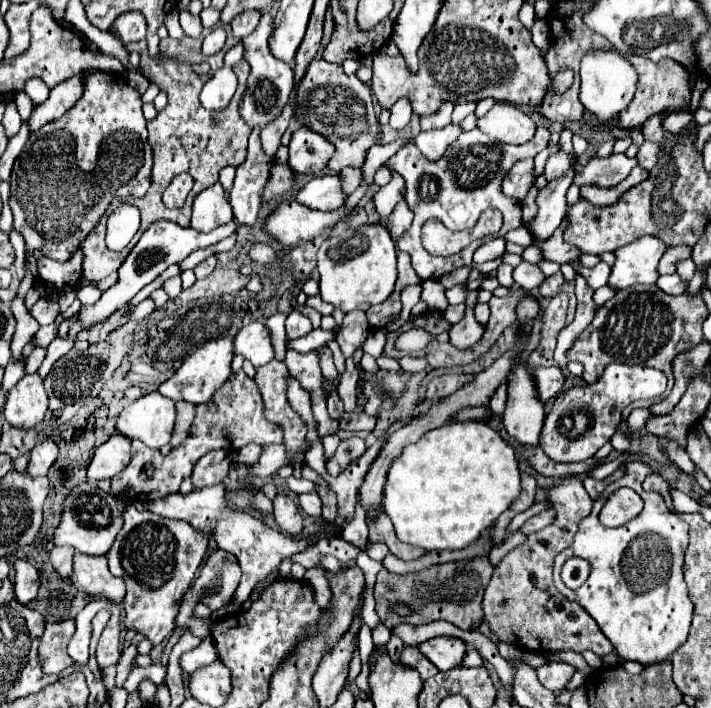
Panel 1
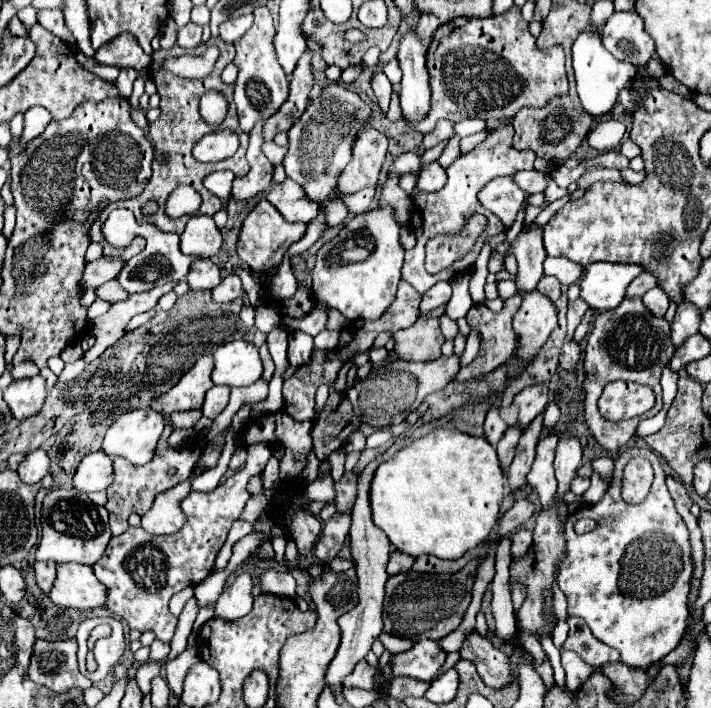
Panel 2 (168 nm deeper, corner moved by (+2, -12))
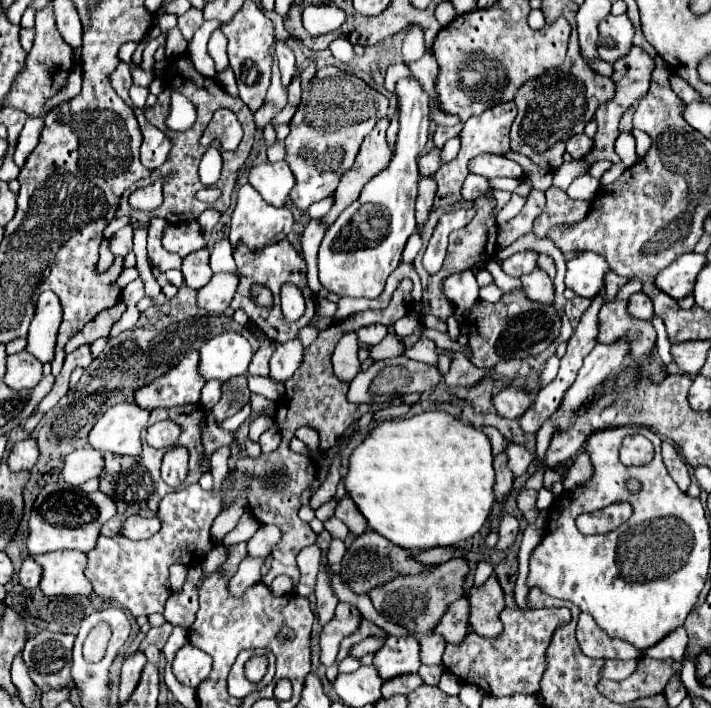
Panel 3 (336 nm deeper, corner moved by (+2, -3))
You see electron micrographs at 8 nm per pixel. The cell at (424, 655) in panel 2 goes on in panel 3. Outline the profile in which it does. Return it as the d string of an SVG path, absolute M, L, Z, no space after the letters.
M416 635L388 637L384 647L376 653L374 665L382 679L392 679L406 673L416 673L420 663L420 643Z

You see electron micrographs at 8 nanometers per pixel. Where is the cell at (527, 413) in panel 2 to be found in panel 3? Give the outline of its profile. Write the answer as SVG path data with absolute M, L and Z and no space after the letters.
M508 385L502 391L498 391L494 395L494 407L498 411L498 415L506 417L506 419L518 419L524 415L524 411L532 405L532 397L526 389Z

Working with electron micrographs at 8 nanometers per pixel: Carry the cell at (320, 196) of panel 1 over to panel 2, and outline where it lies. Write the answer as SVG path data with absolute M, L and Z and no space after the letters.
M286 178L284 184L272 186L272 188L266 192L266 198L268 198L268 202L270 202L288 222L304 222L304 224L308 224L308 222L312 222L312 220L316 218L316 214L318 214L318 204L312 204L312 202L304 196L304 190L302 190L294 180L290 180L290 178Z

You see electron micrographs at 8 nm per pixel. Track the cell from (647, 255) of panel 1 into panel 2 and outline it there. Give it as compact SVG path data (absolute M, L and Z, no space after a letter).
M592 262L584 268L580 280L580 298L596 312L616 308L624 298L628 284L644 270L636 264Z

